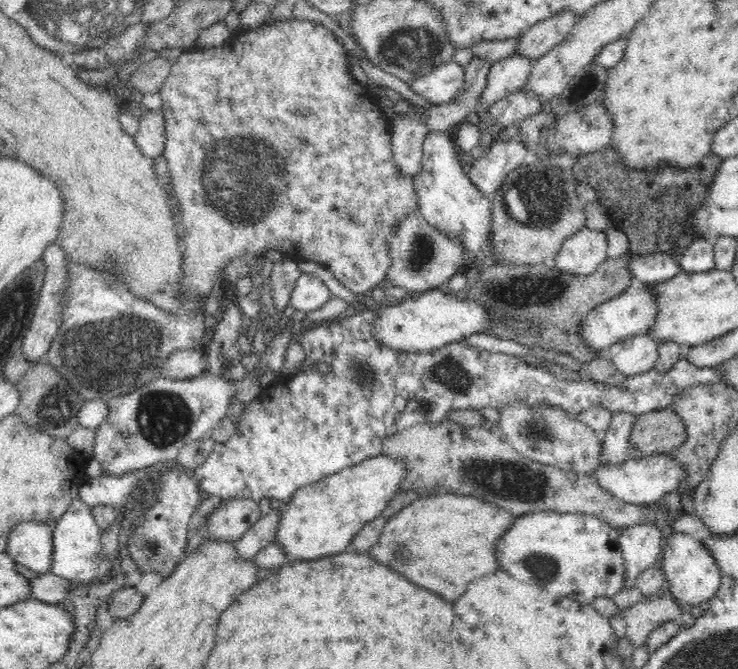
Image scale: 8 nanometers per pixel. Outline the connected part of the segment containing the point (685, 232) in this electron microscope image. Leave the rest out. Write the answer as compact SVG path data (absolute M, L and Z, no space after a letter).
M606 146L579 157L572 170L572 176L578 182L587 184L597 191L598 203L610 210L612 226L627 234L631 254L684 253L689 244L698 239L688 218L696 208L704 204L707 192L721 165L721 158L711 152L694 166L688 167L688 170L680 170L680 166L664 166L663 169L659 168L653 172L654 174L644 174L644 170L624 170L624 166L618 166L618 160L617 150Z

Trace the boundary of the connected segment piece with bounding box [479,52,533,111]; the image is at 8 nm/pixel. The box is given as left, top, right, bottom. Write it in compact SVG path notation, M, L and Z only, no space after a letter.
M517 52L492 64L487 76L487 85L483 90L480 106L488 111L494 102L506 98L512 92L518 92L528 82L533 63L529 58Z

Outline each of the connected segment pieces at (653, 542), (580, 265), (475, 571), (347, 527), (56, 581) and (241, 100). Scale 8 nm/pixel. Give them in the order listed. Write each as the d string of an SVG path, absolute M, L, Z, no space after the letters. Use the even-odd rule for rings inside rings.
M652 523L626 527L620 533L620 550L624 557L624 588L635 585L635 580L652 565L660 563L662 532Z
M584 227L562 243L553 266L569 274L589 276L608 259L607 246L605 231Z
M429 495L405 506L400 514L392 515L384 525L379 541L366 554L410 582L440 594L448 602L454 602L466 592L470 580L498 570L494 546L510 528L512 520L512 514L504 508L494 504L490 506L488 502L480 502L472 496ZM400 546L410 550L410 560L398 556Z
M378 454L360 464L344 468L332 476L321 478L311 485L301 486L281 510L280 524L275 534L275 542L284 551L286 560L308 561L350 550L355 534L358 534L368 522L380 517L392 497L400 492L399 486L406 473L403 462Z
M51 571L38 574L36 578L28 581L30 581L30 596L53 605L66 600L68 592L76 584L76 582L62 578Z
M288 18L274 24L262 24L258 28L243 29L230 34L229 40L216 49L196 48L172 54L173 61L168 78L164 80L159 93L163 100L161 111L165 118L165 149L168 173L172 175L174 197L180 201L180 217L186 229L184 254L184 276L179 286L185 298L201 296L205 300L215 281L222 276L222 268L232 258L243 256L264 256L268 250L280 252L285 259L314 261L334 273L334 277L355 295L369 293L376 286L382 286L386 272L392 264L390 259L391 232L399 220L416 213L418 195L412 176L404 176L394 166L391 146L392 127L381 111L380 99L370 85L362 85L348 72L349 55L343 44L325 25L313 20Z

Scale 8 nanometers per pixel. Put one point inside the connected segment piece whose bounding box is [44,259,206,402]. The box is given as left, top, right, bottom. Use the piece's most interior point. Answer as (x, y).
(110, 342)

